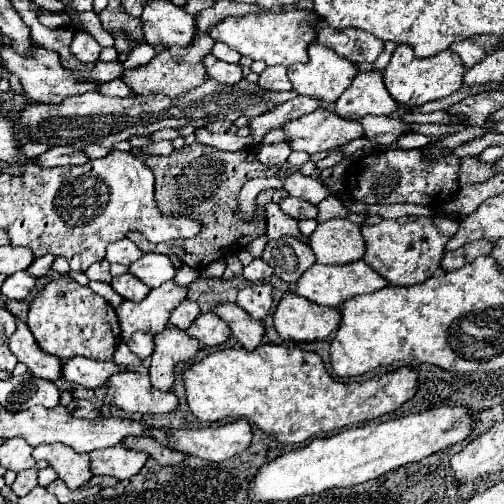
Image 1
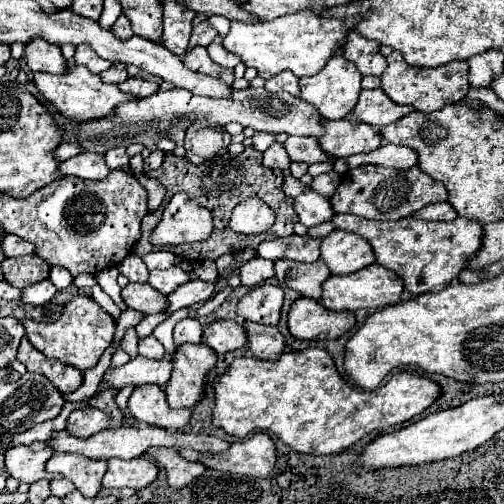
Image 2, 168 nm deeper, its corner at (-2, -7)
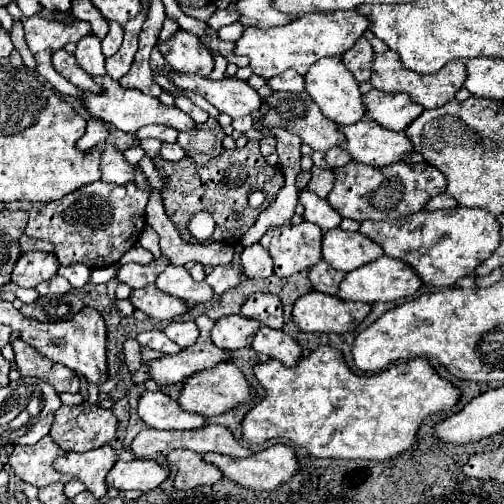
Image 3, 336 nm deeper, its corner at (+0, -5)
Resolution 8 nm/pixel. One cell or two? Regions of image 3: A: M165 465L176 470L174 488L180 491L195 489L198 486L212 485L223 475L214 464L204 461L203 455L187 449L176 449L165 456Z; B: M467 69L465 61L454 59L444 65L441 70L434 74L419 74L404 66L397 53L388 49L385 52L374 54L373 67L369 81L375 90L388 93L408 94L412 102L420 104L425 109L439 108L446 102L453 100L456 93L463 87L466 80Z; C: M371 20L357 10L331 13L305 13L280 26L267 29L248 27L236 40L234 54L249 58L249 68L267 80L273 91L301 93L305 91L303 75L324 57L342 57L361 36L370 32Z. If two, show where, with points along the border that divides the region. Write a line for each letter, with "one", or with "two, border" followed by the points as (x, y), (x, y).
A: one
B: one
C: two, border (302, 75), (295, 69), (288, 68), (273, 75), (267, 81)

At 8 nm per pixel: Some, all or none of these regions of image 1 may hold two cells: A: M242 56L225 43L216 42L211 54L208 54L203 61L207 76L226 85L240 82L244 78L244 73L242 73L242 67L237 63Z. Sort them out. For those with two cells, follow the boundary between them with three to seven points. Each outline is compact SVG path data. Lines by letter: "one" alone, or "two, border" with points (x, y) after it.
A: two, border (210, 54), (214, 54), (226, 62), (236, 64)

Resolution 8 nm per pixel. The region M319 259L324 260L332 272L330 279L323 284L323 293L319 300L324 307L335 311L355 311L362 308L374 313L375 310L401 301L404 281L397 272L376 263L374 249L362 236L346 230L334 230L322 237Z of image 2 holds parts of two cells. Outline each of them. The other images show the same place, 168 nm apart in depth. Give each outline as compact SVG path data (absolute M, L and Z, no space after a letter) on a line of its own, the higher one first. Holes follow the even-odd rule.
M340 229L322 237L319 259L324 260L332 275L353 274L376 263L374 249L365 238Z
M375 263L353 274L331 275L323 284L323 293L319 302L335 311L355 311L362 308L374 313L375 310L400 302L404 289L404 281L399 278L397 272Z

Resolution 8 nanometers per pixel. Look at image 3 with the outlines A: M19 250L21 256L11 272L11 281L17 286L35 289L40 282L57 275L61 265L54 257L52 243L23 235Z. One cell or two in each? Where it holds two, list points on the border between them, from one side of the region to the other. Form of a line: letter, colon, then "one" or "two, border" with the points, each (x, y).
A: two, border (21, 253), (31, 250), (52, 253)

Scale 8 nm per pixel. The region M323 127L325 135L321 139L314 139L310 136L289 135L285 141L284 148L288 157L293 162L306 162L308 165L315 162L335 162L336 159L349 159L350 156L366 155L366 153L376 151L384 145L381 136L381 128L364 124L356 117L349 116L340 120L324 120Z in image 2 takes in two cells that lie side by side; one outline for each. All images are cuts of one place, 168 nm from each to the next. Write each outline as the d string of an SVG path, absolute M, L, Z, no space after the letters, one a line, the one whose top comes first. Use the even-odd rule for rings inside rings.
M349 116L340 120L324 120L325 135L318 139L322 150L337 159L366 155L384 145L381 128L364 124L356 117Z
M289 135L283 144L288 157L293 162L306 162L308 165L315 162L335 162L337 158L322 150L318 139L310 136Z

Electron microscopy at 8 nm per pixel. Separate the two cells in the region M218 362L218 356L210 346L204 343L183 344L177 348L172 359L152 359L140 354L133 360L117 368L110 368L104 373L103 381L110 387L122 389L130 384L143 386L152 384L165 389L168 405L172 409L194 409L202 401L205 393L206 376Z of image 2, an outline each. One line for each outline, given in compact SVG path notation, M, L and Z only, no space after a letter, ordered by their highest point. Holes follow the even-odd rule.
M204 343L183 344L173 356L173 376L165 394L172 409L194 409L205 393L206 376L218 362L218 356Z
M140 354L133 360L117 368L110 368L104 373L103 381L110 387L122 389L130 384L143 386L152 384L166 389L173 376L173 359L152 359Z

